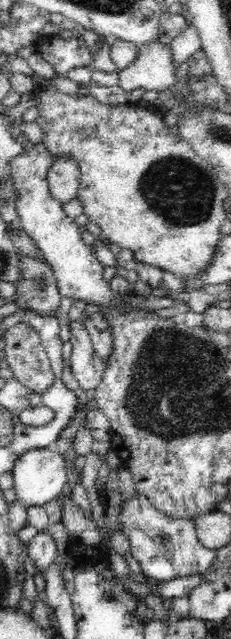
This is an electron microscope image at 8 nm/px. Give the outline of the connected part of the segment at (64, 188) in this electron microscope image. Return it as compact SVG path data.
M54 157L53 165L49 169L48 186L50 194L64 205L75 198L79 187L79 166L75 161L64 161Z

